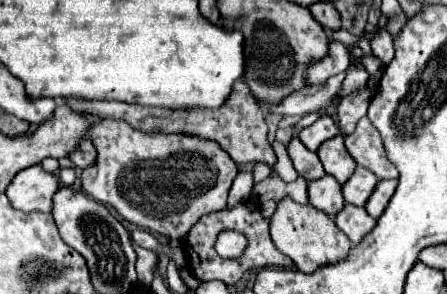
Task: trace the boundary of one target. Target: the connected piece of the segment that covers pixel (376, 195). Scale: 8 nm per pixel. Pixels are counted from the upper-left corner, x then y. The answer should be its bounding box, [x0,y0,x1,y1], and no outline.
[365,180,397,218]

